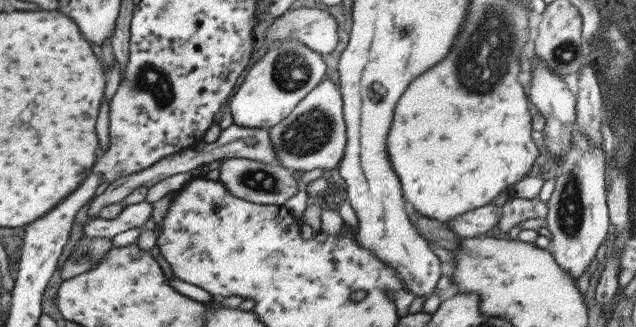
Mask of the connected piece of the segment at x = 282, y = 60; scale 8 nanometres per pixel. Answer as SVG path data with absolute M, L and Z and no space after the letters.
M291 39L275 41L267 52L254 63L236 92L229 99L229 110L234 125L266 130L282 122L293 107L324 78L326 64L322 55Z

